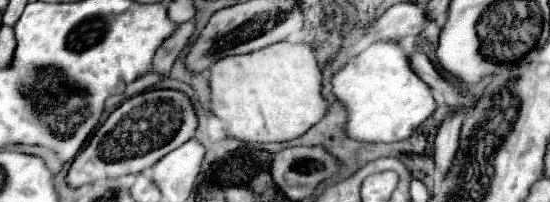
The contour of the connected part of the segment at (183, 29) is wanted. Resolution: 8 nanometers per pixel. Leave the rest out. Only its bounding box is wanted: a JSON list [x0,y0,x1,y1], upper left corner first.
[152,20,194,78]

